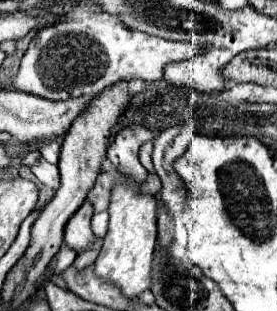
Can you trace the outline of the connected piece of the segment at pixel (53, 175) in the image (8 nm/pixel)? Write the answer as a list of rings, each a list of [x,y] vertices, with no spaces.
[[[39,159],[39,163],[35,167],[31,167],[31,171],[35,173],[35,177],[43,185],[47,185],[47,187],[51,187],[55,191],[59,189],[59,169],[57,169],[57,165],[51,165],[45,159]]]

